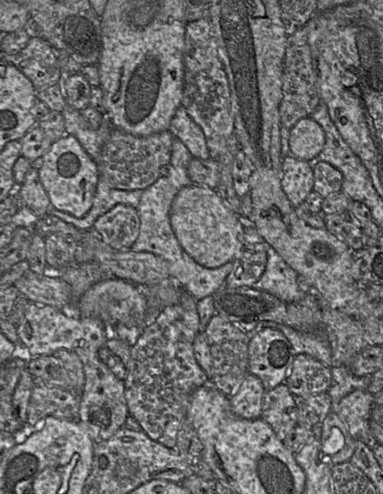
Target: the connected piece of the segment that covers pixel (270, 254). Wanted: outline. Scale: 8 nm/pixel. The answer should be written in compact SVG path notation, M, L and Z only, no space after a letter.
M267 243L267 264L260 279L252 285L253 289L268 292L286 303L302 300L306 293L298 284L298 273Z

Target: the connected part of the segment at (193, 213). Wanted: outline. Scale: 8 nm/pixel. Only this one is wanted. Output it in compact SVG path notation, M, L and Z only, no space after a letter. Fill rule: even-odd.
M191 183L176 194L170 208L170 224L183 250L205 268L232 262L243 251L243 232L234 214L215 189Z

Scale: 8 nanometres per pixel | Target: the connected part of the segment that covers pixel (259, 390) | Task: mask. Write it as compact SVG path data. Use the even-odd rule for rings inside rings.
M248 373L236 391L229 396L232 412L245 419L260 418L265 392L261 379Z

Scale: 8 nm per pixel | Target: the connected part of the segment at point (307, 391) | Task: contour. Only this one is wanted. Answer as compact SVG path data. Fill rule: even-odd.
M307 354L295 355L285 384L296 399L327 392L331 385L331 368Z

